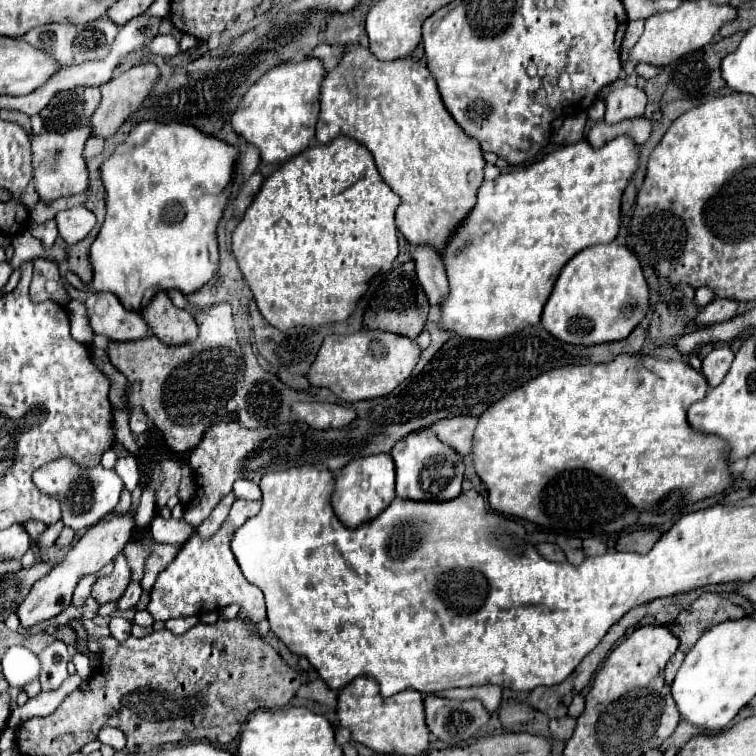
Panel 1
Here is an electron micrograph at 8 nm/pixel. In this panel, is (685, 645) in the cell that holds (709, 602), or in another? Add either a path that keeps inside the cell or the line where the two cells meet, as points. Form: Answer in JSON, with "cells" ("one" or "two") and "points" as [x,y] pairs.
{"cells":"one","points":[[700,626]]}

